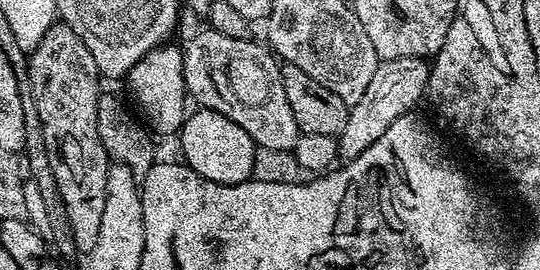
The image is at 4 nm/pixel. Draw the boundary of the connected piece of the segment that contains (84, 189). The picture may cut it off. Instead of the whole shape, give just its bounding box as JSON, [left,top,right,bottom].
[27,22,109,253]

